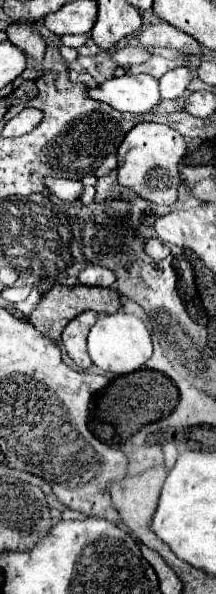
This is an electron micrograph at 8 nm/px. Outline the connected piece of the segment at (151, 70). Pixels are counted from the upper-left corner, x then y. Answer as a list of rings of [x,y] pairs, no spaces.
[[[154,54],[148,62],[140,64],[140,66],[132,66],[128,68],[128,74],[150,74],[156,80],[160,80],[168,70],[174,70],[178,66],[184,66],[186,58],[184,56],[176,56],[176,58],[164,58],[160,54]]]

